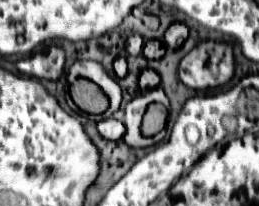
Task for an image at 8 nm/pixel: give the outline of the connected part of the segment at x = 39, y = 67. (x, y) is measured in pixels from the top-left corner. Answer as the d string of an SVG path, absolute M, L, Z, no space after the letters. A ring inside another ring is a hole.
M49 46L49 48L17 60L17 70L25 76L35 76L39 80L57 80L63 72L65 52L59 46Z

